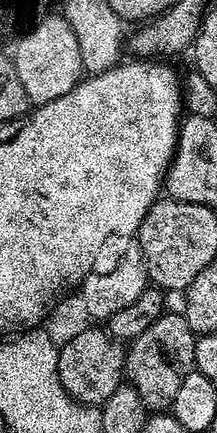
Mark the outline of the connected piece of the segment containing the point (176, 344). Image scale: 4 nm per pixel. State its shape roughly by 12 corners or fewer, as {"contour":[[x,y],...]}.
{"contour":[[165,311],[127,346],[144,408],[168,411],[193,372],[197,334]]}

